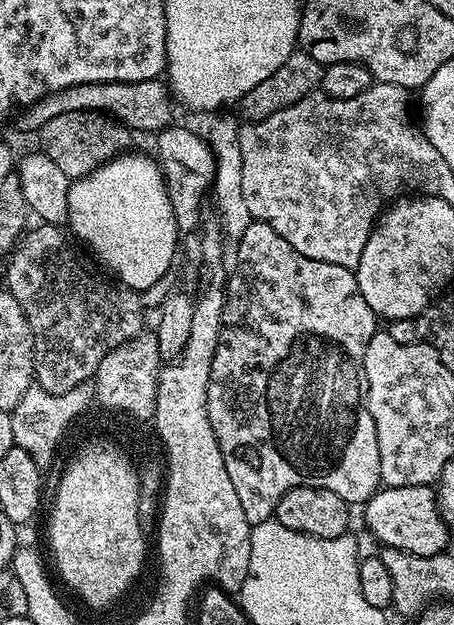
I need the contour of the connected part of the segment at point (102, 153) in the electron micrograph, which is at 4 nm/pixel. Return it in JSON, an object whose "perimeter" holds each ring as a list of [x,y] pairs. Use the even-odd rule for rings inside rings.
{"perimeter":[[[100,111],[59,114],[58,117],[51,118],[39,131],[39,138],[41,138],[39,148],[40,151],[47,154],[47,158],[51,158],[51,162],[55,162],[55,166],[59,166],[59,170],[63,170],[63,174],[67,174],[70,178],[80,178],[88,176],[102,162],[122,151],[121,144],[117,141],[121,136],[121,130],[123,131],[123,128],[120,123],[114,122],[108,115]]]}

